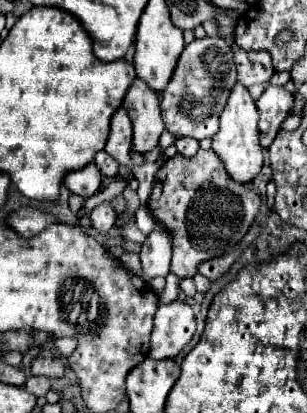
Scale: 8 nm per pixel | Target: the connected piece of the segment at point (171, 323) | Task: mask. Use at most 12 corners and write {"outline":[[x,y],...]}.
{"outline":[[159,304],[151,358],[175,358],[195,334],[193,308]]}

